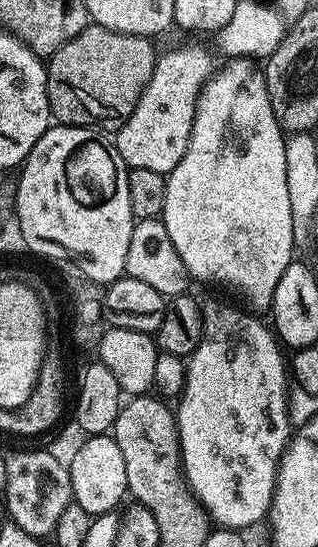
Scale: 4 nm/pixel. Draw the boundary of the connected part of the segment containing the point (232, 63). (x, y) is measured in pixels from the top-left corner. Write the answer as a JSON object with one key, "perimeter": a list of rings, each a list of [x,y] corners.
{"perimeter":[[[230,58],[225,62],[226,66],[223,69],[221,67],[210,83],[202,89],[202,96],[198,99],[198,110],[192,128],[192,138],[188,142],[188,150],[184,154],[184,158],[180,158],[178,165],[166,176],[164,210],[160,219],[168,230],[168,238],[172,238],[172,246],[176,246],[176,254],[180,254],[184,266],[190,271],[191,277],[195,281],[203,280],[206,284],[220,284],[240,290],[254,307],[266,310],[269,309],[271,301],[274,300],[276,283],[280,282],[284,270],[288,270],[288,266],[295,259],[296,239],[293,234],[292,209],[288,200],[287,175],[285,173],[287,137],[284,135],[282,127],[276,122],[276,114],[272,114],[272,102],[268,98],[265,71],[250,58]]]}

